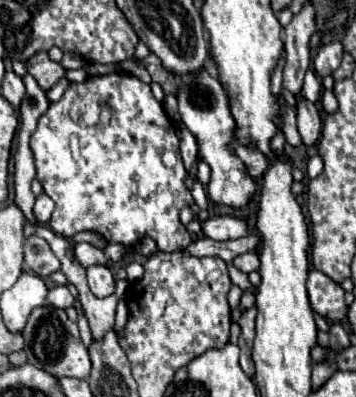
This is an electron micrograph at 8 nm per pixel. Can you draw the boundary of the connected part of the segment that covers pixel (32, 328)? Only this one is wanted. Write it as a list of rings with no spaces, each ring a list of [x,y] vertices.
[[[50,304],[34,308],[20,334],[24,338],[24,354],[26,354],[28,362],[34,364],[36,368],[40,368],[56,378],[60,378],[60,376],[86,378],[90,374],[88,350],[80,342],[78,326],[66,316],[64,310],[54,308]]]

